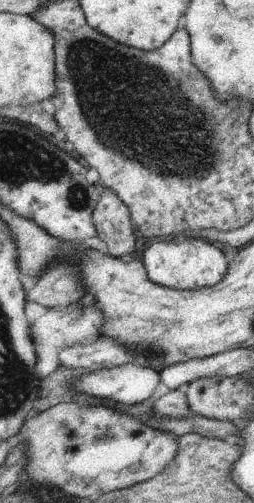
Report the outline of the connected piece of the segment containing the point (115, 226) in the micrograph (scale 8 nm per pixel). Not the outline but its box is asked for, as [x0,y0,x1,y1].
[95,189,134,257]

